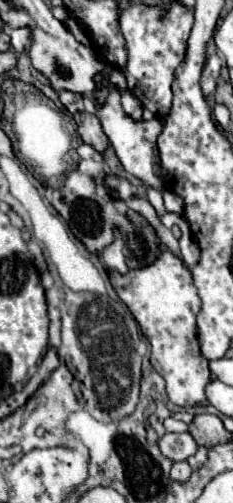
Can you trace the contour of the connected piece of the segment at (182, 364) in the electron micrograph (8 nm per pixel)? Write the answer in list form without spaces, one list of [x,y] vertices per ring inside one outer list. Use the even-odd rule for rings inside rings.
[[[161,244],[161,256],[139,270],[129,270],[125,276],[113,274],[111,286],[121,302],[137,320],[143,336],[151,344],[151,366],[167,382],[167,394],[177,406],[203,406],[207,404],[205,386],[211,380],[209,362],[201,356],[195,316],[201,302],[191,278],[191,272]]]

